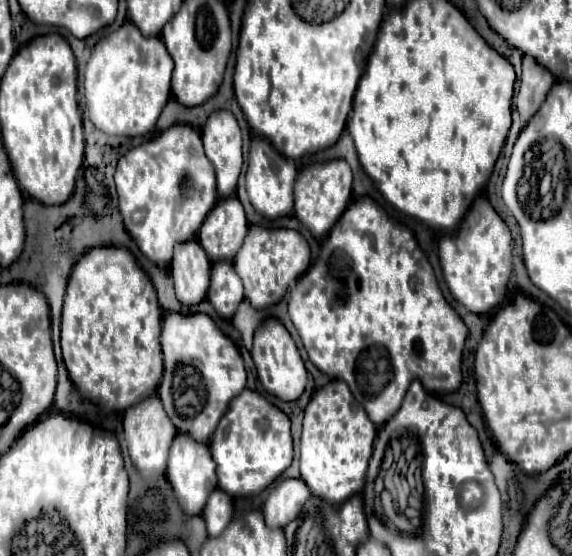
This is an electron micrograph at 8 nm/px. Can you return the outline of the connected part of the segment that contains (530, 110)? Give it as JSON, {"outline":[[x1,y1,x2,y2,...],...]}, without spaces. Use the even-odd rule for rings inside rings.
{"outline":[[523,56,523,76,517,94,517,112,523,122,529,122,537,114,553,84,555,78,549,70,543,70,543,66,539,66,533,58]]}

